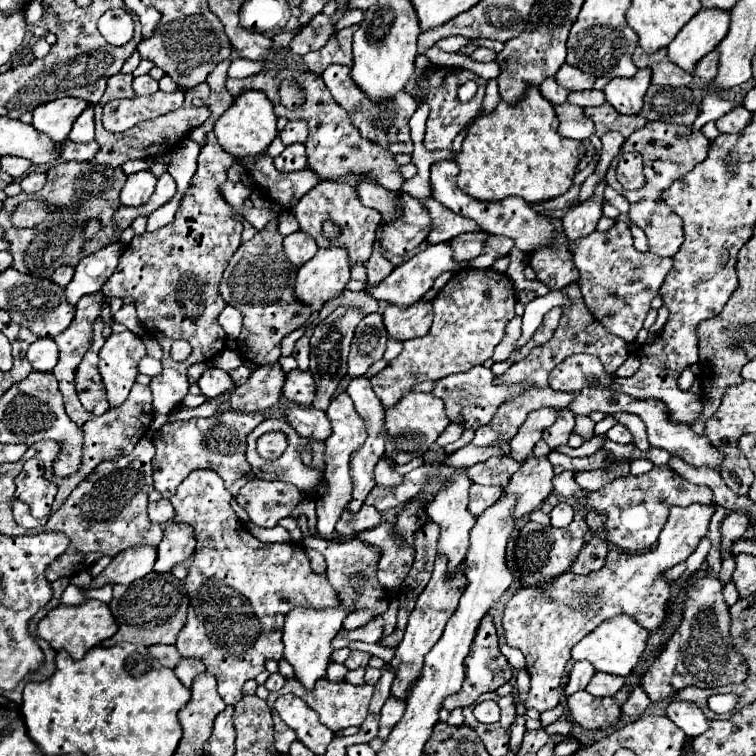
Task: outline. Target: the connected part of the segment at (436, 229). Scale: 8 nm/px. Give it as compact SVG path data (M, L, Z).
M434 198L424 200L424 206L426 206L426 210L430 212L430 218L432 218L432 228L430 228L430 234L428 234L430 244L448 242L448 240L452 240L454 236L458 236L462 232L480 232L482 230L472 220L462 218L458 214L452 214L444 206L438 206Z

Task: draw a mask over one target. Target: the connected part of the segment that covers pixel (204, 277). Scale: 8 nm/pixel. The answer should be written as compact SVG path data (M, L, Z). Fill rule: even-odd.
M210 130L198 156L198 170L192 186L182 198L174 222L158 232L134 236L120 256L116 272L102 288L108 298L134 298L142 326L162 346L164 370L150 382L156 414L170 414L184 400L188 394L188 366L212 360L226 346L226 332L218 324L218 314L224 310L226 302L222 300L218 286L230 256L242 242L242 224L232 218L234 208L224 202L218 186L226 180L226 172L232 164L234 158L218 146L216 136ZM174 340L188 340L192 344L192 354L184 364L176 364L170 358Z

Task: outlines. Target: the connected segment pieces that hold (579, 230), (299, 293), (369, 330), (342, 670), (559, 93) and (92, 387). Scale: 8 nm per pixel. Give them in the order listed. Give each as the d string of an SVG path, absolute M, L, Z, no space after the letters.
M606 180L598 182L598 186L594 188L592 196L586 202L578 204L576 208L566 210L562 222L564 222L564 230L570 236L570 240L576 240L580 236L588 236L596 230L596 224L602 218L604 188L606 188Z
M320 248L312 260L308 260L304 266L298 268L296 274L296 286L294 286L294 298L306 306L312 308L312 312L318 312L328 300L336 298L350 280L350 264L348 254L342 248Z
M380 314L364 316L354 332L352 350L348 356L348 376L362 376L366 374L368 366L382 358L388 342L388 332L384 328Z
M330 662L328 666L328 672L326 672L326 678L330 682L344 682L344 676L346 676L348 668L344 664L338 664L338 662Z
M546 78L542 84L540 84L540 92L542 96L552 102L552 104L564 104L566 102L566 96L568 96L568 90L558 86L556 78Z
M98 318L96 320L94 344L86 352L82 364L78 366L78 372L76 372L76 390L78 390L82 406L88 412L98 414L98 416L104 414L110 408L108 400L106 400L106 388L104 388L100 372L98 372L98 352L100 352L102 344L106 342L102 338L102 328L104 328L104 322L102 322L102 318Z

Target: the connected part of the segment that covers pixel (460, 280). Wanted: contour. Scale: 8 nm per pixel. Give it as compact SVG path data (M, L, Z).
M468 266L458 270L434 300L434 322L430 332L422 338L406 340L402 354L370 378L374 394L382 400L384 408L390 408L418 382L440 380L484 364L504 338L506 324L516 316L514 306L516 290L510 276L492 268L478 270Z

